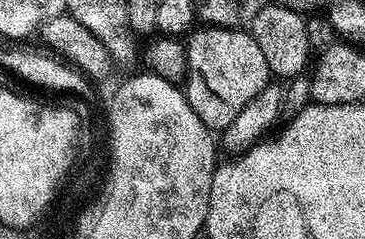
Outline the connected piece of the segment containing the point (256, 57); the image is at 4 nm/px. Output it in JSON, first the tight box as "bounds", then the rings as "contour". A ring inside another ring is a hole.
{"bounds":[186,26,270,100],"contour":[[[204,26],[187,37],[186,47],[192,73],[186,80],[188,100],[251,100],[270,84],[266,58],[251,31]],[[195,72],[200,72],[200,80]]]}

